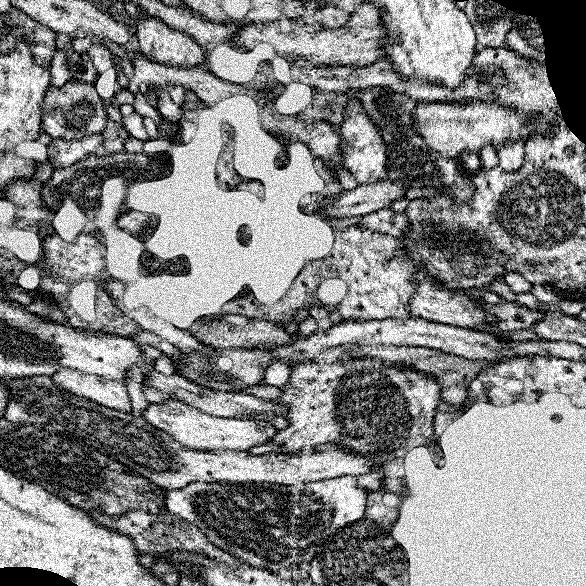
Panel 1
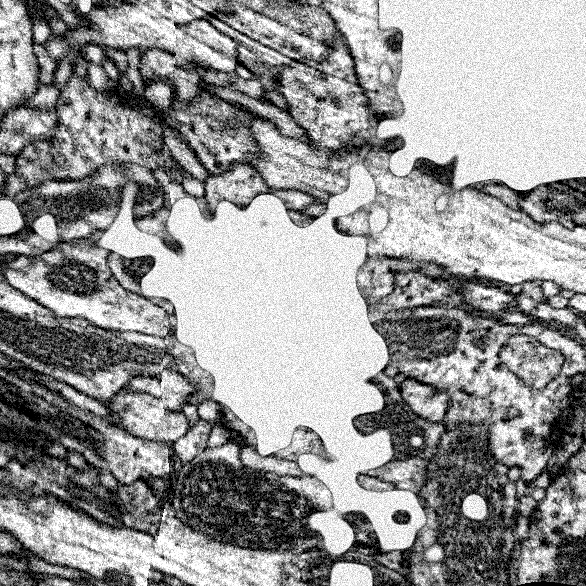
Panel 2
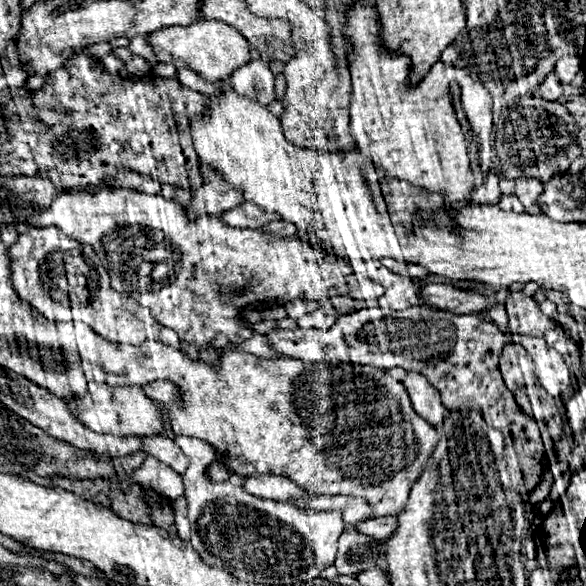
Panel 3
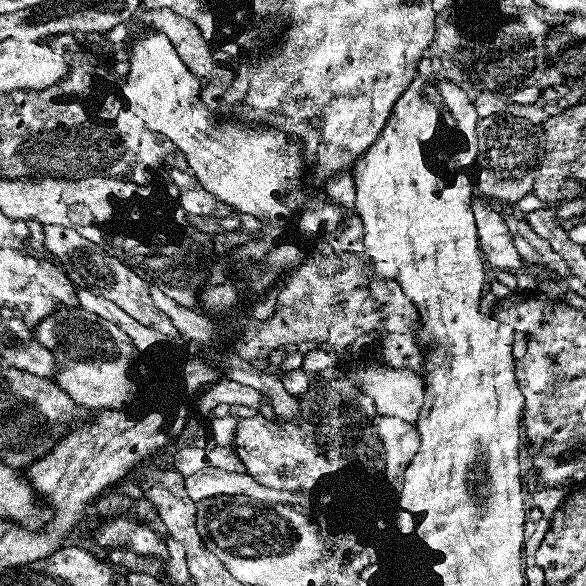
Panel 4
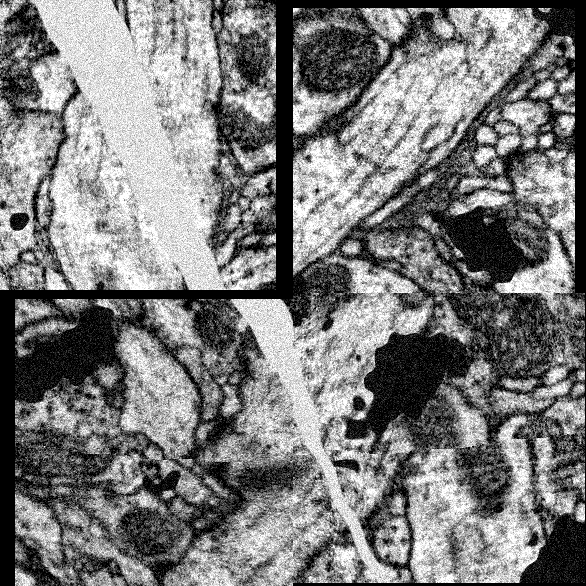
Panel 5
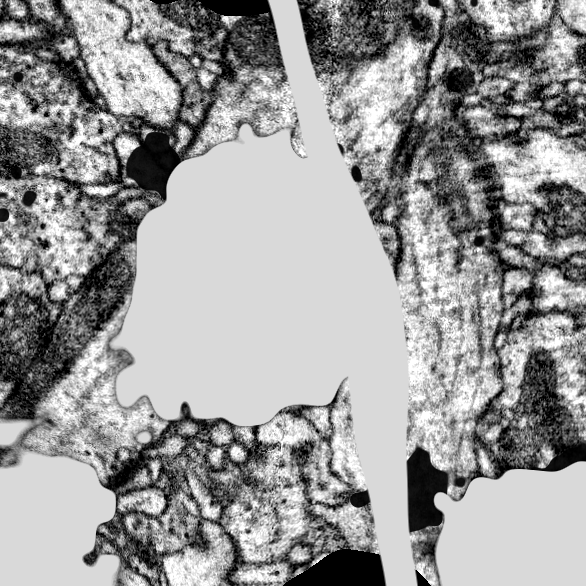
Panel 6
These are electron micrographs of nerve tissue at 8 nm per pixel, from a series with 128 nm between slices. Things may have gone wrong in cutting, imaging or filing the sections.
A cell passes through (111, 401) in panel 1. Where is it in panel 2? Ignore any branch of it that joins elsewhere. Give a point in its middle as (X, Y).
(139, 383)

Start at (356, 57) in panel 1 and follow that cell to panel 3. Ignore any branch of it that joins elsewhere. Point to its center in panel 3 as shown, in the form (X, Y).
(270, 38)

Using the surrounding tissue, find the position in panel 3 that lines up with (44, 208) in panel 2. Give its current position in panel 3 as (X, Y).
(34, 190)

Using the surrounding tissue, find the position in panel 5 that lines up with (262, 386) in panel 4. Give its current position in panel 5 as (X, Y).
(529, 100)

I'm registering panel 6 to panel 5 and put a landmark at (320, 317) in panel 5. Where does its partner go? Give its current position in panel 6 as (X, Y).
(344, 45)

